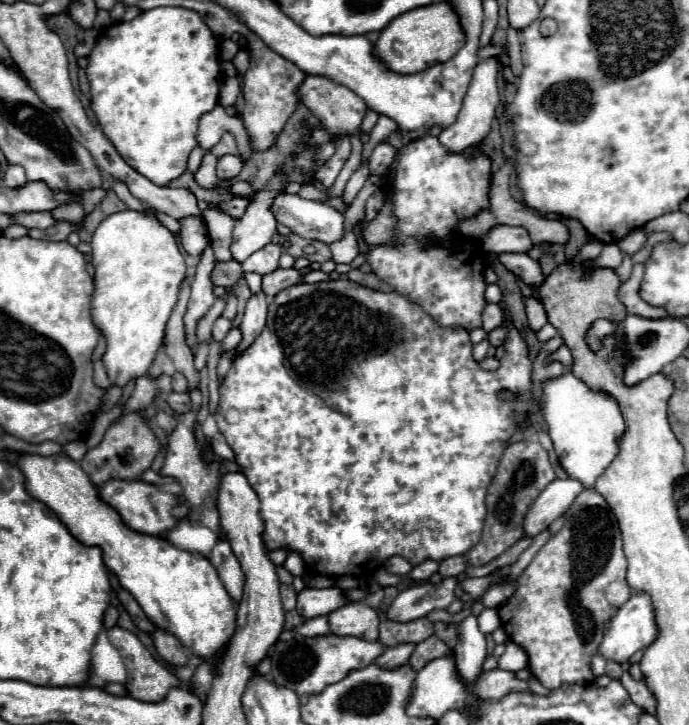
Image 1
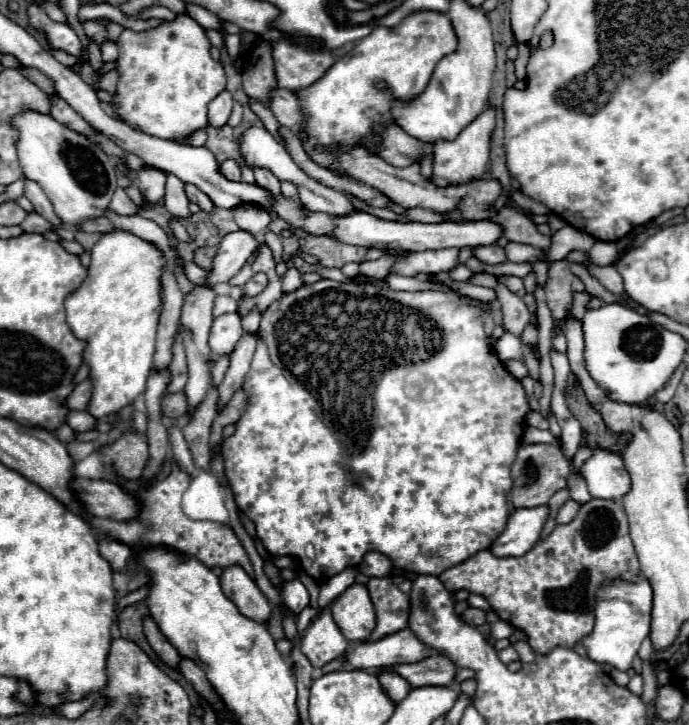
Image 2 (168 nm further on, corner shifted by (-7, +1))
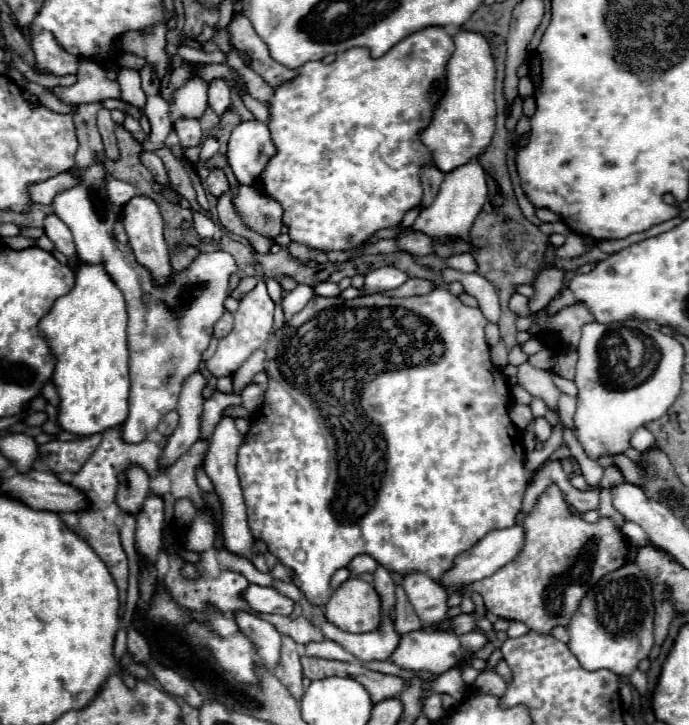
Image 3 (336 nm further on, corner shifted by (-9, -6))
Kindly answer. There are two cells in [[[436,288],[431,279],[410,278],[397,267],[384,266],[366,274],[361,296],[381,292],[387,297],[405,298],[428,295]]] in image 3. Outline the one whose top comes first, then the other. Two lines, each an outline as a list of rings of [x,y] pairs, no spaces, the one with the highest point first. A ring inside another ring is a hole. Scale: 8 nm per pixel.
[[[384,266],[366,274],[363,286],[364,295],[375,294],[384,290],[397,289],[410,279],[408,273],[393,266]]]
[[[413,277],[408,279],[406,283],[403,283],[401,287],[381,291],[381,294],[387,297],[405,298],[428,295],[436,288],[437,285],[431,279]]]

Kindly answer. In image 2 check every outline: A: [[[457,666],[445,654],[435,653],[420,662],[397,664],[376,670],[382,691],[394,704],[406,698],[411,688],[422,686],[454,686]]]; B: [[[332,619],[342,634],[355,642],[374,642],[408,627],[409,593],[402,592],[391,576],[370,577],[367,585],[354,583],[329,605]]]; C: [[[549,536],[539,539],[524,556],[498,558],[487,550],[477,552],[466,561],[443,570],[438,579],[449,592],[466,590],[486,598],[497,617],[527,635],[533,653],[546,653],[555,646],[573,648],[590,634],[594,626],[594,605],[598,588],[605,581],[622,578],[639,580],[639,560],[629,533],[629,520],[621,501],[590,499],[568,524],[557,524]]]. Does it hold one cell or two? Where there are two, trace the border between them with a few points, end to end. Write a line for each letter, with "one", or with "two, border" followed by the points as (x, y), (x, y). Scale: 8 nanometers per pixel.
A: two, border (382, 670), (398, 673), (411, 687)
B: two, border (367, 585), (366, 588), (375, 613), (375, 625), (367, 640)
C: one

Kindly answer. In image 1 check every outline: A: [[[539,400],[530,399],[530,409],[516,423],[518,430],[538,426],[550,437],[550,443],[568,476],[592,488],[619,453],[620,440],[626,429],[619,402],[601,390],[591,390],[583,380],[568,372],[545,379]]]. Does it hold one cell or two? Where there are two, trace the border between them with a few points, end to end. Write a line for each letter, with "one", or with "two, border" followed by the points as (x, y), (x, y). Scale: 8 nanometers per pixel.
A: one

